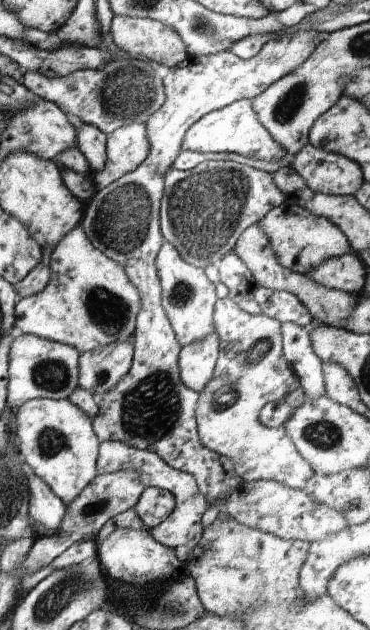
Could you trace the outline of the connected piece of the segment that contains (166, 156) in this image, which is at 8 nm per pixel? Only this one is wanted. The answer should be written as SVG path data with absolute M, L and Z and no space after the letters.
M292 30L278 34L268 40L263 48L249 60L243 60L228 50L210 54L205 56L203 60L189 56L182 63L171 68L168 75L163 79L167 98L160 109L157 109L152 115L142 118L149 141L149 152L146 159L134 171L97 190L96 195L86 203L85 214L80 223L96 249L115 260L116 263L125 266L127 276L133 285L138 288L141 295L141 310L137 315L137 328L132 337L134 353L131 368L114 387L111 387L102 396L102 399L98 400L99 414L96 419L93 419L94 431L101 442L120 440L135 446L139 450L153 451L170 467L192 475L200 493L206 498L208 507L213 505L216 499L227 499L243 482L243 479L238 474L234 461L208 449L201 442L195 416L199 393L184 385L179 376L177 361L182 347L178 343L170 320L162 307L162 290L155 264L156 256L165 240L159 222L159 209L165 190L165 175L173 167L174 160L183 150L184 134L194 122L208 115L211 111L223 108L232 102L254 99L275 81L282 79L299 65L302 65L315 50L315 47L318 47L324 36L325 34L314 30Z

